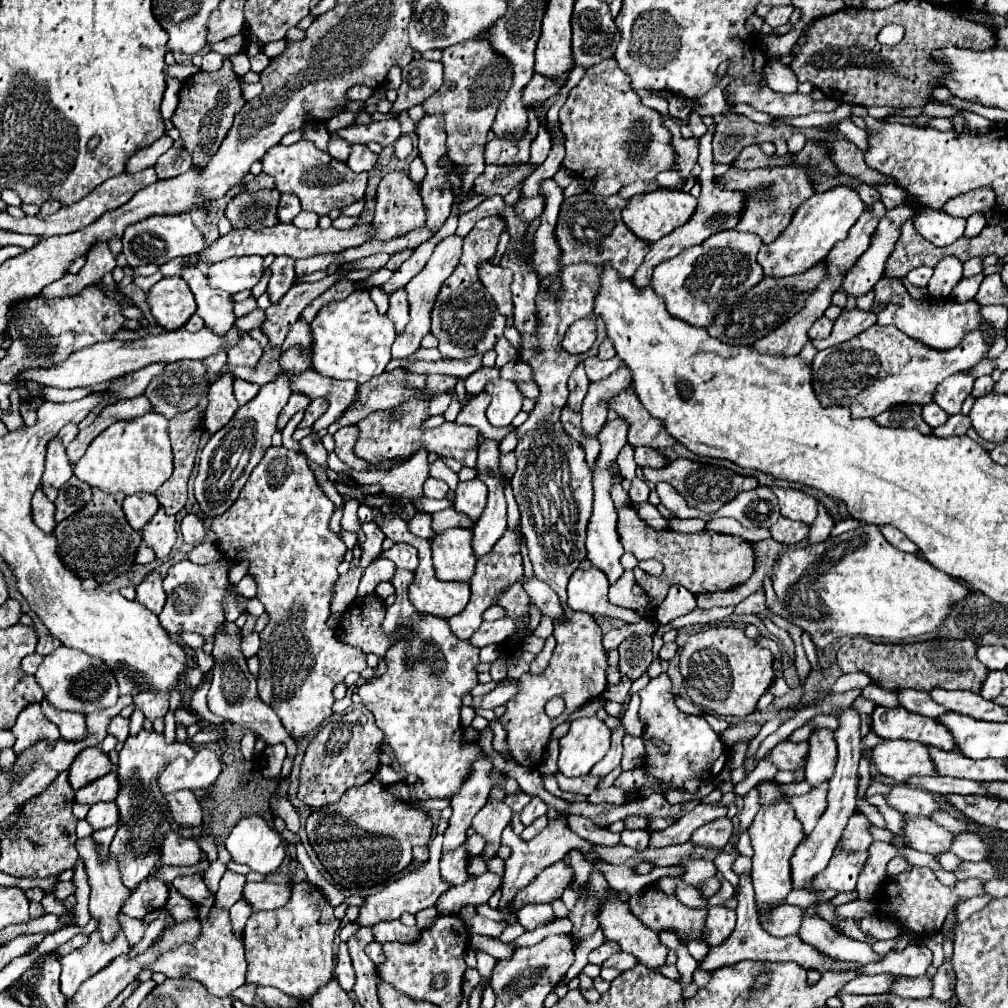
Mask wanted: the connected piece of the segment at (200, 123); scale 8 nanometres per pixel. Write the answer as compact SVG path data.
M226 59L222 69L216 73L196 73L184 81L184 87L180 89L180 101L178 109L172 115L174 127L180 131L180 139L184 149L192 155L192 167L202 167L206 161L214 155L214 149L224 141L226 133L230 131L234 113L242 109L242 91L240 81L232 71L230 61Z

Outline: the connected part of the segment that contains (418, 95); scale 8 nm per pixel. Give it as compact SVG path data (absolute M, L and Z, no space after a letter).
M412 59L402 69L402 85L398 89L398 99L394 101L396 113L406 111L418 103L424 103L442 85L442 63Z

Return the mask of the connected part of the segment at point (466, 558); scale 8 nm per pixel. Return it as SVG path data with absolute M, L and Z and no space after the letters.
M450 529L432 539L432 561L436 577L442 581L470 581L476 557L470 547L470 529Z

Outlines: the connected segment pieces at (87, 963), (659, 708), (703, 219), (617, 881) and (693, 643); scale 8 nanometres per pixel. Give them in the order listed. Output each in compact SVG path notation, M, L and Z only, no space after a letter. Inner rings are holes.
M122 929L114 935L114 941L110 941L110 943L102 941L102 937L98 937L96 931L90 933L88 941L80 949L74 949L72 953L68 953L60 959L62 993L66 997L72 997L76 993L76 989L84 983L84 979L96 975L110 961L114 961L118 955L126 955L128 951L130 951L130 945L128 945L128 939Z
M666 673L650 679L650 683L638 693L640 695L640 717L646 723L646 733L642 735L646 745L646 771L660 781L670 781L678 787L686 779L712 779L716 777L726 763L726 747L712 727L702 717L692 717L682 713L672 695L672 681ZM652 741L668 741L670 753L660 753L658 745Z
M709 131L700 138L697 163L701 167L700 179L702 179L702 193L700 193L700 197L698 197L698 209L696 209L694 217L692 217L686 225L682 225L680 229L676 229L674 233L662 237L662 241L656 241L656 243L650 245L650 253L644 257L644 263L638 267L638 271L636 271L634 277L632 277L632 281L636 281L636 285L648 287L654 267L656 267L658 263L662 263L662 261L666 261L666 259L678 255L684 247L700 245L704 239L708 239L710 235L714 235L714 233L718 233L718 231L736 229L736 225L738 225L738 221L740 221L740 215L742 215L742 211L744 211L744 193L742 193L742 191L720 189L720 187L714 185L712 139L713 133Z
M601 861L593 864L595 869L604 873L609 885L617 892L626 892L630 896L639 892L646 885L665 876L677 876L684 872L680 866L655 867L650 873L640 875L625 865L610 865Z
M714 627L688 637L680 651L680 673L694 705L722 717L754 713L758 699L774 683L772 653L734 627Z

